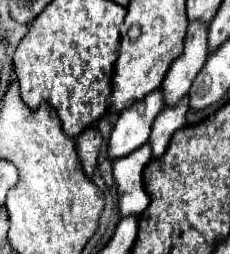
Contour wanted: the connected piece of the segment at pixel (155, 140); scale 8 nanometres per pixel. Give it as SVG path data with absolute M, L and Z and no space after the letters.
M188 94L180 102L176 102L176 106L172 106L172 110L162 110L158 114L158 118L152 126L150 140L148 140L148 144L152 146L154 158L160 158L166 152L172 134L186 126L186 112L188 112Z

